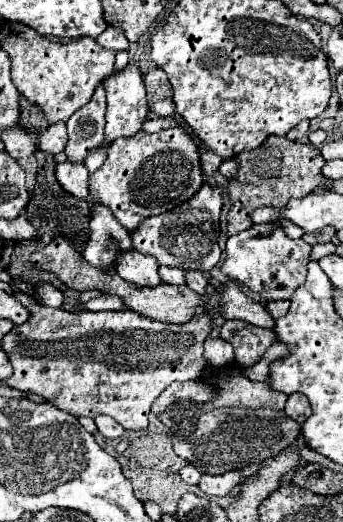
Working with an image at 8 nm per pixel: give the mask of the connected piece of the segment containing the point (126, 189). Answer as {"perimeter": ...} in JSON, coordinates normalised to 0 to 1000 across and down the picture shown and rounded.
{"perimeter":[[[519,238],[455,257],[402,253],[397,261],[332,268],[327,284],[315,284],[315,307],[303,318],[262,333],[262,368],[251,383],[315,395],[338,421],[373,444],[391,444],[414,421],[496,406],[519,391],[554,383],[595,349],[577,272],[531,238]]]}

